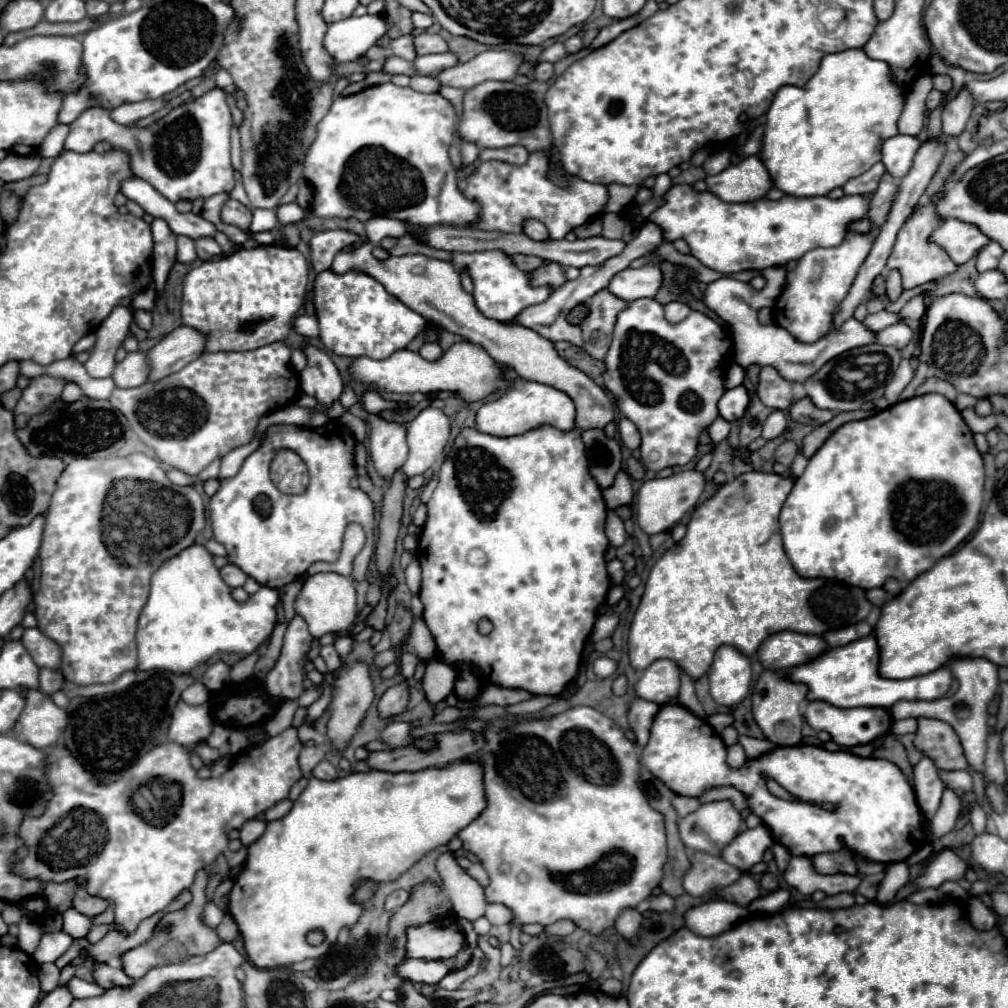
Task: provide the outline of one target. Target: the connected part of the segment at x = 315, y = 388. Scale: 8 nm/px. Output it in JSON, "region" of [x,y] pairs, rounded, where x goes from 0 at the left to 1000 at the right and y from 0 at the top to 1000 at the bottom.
{"region":[[[309,341],[301,343],[299,347],[305,353],[305,363],[303,367],[297,369],[299,387],[314,395],[322,403],[326,403],[330,397],[336,395],[340,387],[340,377],[336,373],[336,367],[320,347]]]}

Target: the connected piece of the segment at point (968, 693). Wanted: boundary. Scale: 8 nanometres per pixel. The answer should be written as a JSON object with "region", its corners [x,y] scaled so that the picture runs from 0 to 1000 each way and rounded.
{"region":[[[949,653],[943,655],[943,665],[947,665],[947,673],[951,675],[951,685],[941,690],[941,692],[932,692],[932,694],[910,694],[910,696],[890,696],[884,702],[886,712],[930,712],[945,720],[949,730],[953,732],[961,762],[967,766],[977,766],[977,750],[979,750],[979,732],[983,728],[983,722],[979,720],[979,698],[985,694],[989,683],[991,683],[991,673],[989,673],[989,661],[983,659],[981,655],[975,653]]]}

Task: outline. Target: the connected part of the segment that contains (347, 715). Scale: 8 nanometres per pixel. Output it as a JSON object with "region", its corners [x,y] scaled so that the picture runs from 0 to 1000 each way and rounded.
{"region":[[[324,639],[318,643],[316,647],[324,659],[326,665],[334,667],[334,675],[332,675],[332,688],[330,688],[330,694],[328,694],[328,712],[326,712],[326,718],[324,718],[324,732],[328,734],[328,738],[336,744],[340,744],[346,736],[346,732],[352,728],[354,720],[358,718],[360,710],[362,710],[362,704],[368,700],[372,688],[370,688],[370,679],[368,679],[368,673],[366,673],[366,665],[360,657],[354,657],[352,661],[348,663],[338,663],[338,655],[336,655],[336,649],[332,647],[330,639]]]}

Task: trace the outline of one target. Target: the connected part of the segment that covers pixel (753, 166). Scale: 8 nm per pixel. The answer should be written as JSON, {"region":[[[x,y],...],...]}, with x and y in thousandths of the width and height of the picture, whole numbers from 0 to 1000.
{"region":[[[743,155],[711,175],[701,175],[699,181],[703,190],[719,200],[747,200],[767,187],[763,169],[753,155]]]}

